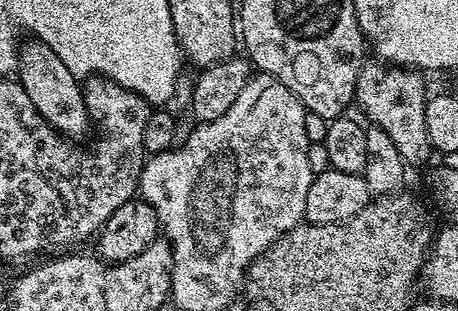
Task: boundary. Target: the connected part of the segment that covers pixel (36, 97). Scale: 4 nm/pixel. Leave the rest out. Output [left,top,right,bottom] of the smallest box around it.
[17,38,92,142]

